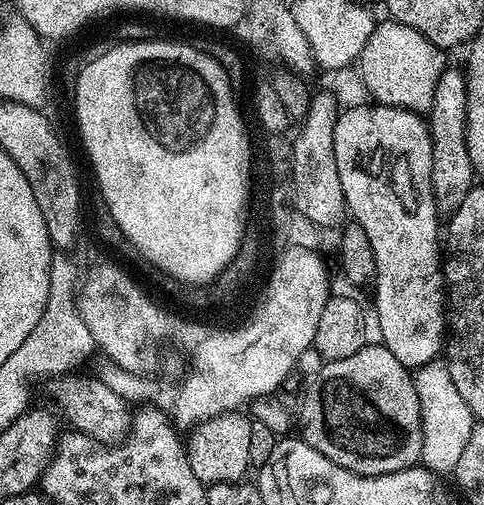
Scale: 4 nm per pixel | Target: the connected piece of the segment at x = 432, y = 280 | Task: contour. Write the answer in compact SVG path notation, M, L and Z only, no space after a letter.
M374 103L370 107L350 107L339 114L335 121L334 143L336 170L339 173L340 185L343 186L343 197L346 199L346 211L352 216L353 222L368 233L368 242L372 245L372 253L376 253L376 275L372 284L374 291L374 307L378 310L378 331L382 334L381 346L388 348L392 357L400 361L407 369L419 369L435 362L443 354L444 344L448 338L448 292L444 286L444 255L440 250L440 210L434 198L432 187L432 137L427 120L419 112L406 111L402 107L389 107L383 103Z

